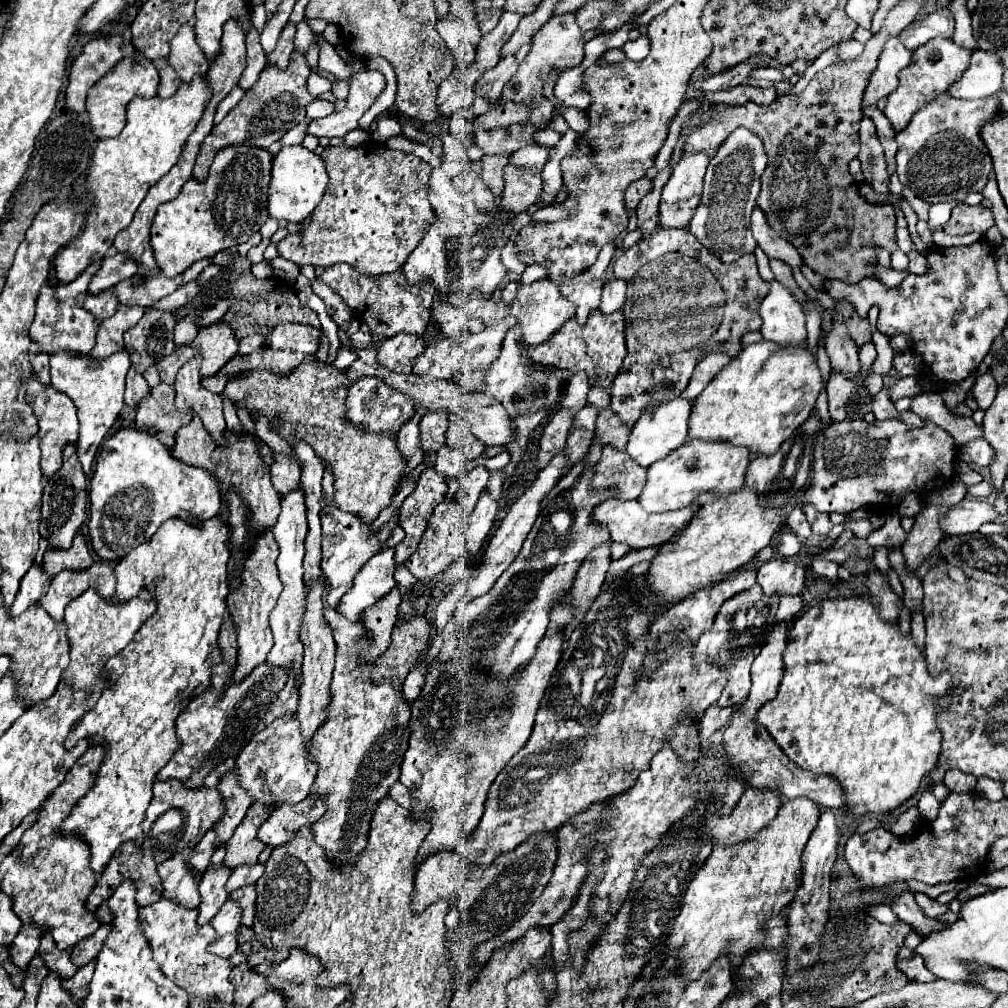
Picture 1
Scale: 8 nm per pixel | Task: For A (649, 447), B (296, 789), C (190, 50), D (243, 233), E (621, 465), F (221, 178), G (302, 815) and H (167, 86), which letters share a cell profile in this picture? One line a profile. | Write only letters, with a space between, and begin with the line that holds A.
A
B
C
D F
E
G
H

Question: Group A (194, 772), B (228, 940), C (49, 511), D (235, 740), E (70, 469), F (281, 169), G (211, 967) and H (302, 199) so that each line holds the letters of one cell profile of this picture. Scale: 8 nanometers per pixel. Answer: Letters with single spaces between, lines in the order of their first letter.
A D
B
C E
F H
G

